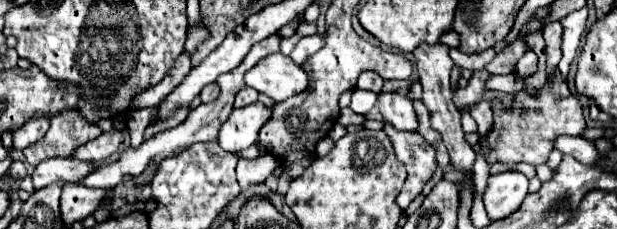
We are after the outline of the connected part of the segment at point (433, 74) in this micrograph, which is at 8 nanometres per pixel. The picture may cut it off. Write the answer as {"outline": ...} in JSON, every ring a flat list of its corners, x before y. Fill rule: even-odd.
{"outline":[[441,42,435,44,435,46,423,44,423,46,419,46,419,50,413,52,413,56,417,60,419,80,421,80,421,86,423,86,423,98,421,100,427,106,427,110,431,112,431,126,437,132,441,132,443,142,445,142,445,146,449,150,449,156,451,156,451,164,455,166,455,170,473,172,475,152,465,142,465,134,463,134,463,128,461,128,461,112,455,108,453,96,451,96,451,90,449,90,449,74,451,74,451,68,455,66,453,60,449,58,449,46,445,46]]}

